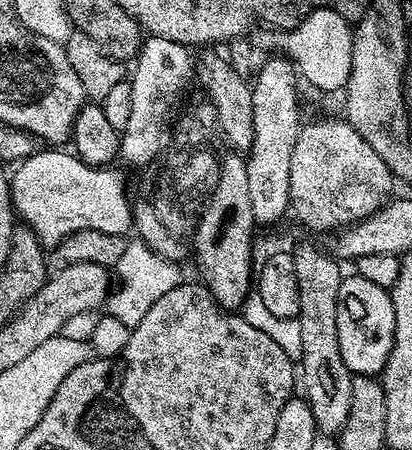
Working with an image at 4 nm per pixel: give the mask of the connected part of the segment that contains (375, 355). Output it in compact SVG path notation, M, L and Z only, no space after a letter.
M353 273L352 278L341 277L338 288L338 348L342 348L342 360L346 360L346 368L353 375L370 374L379 375L384 369L386 360L392 351L394 340L394 306L392 295L385 287L373 284L358 273Z

